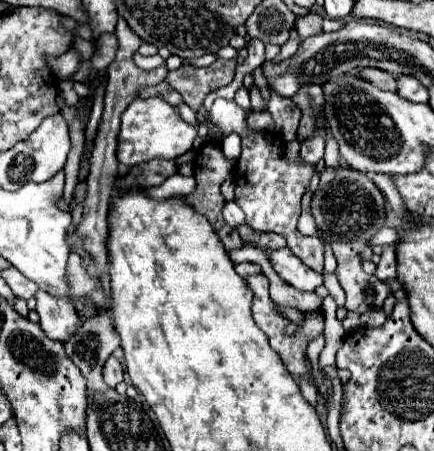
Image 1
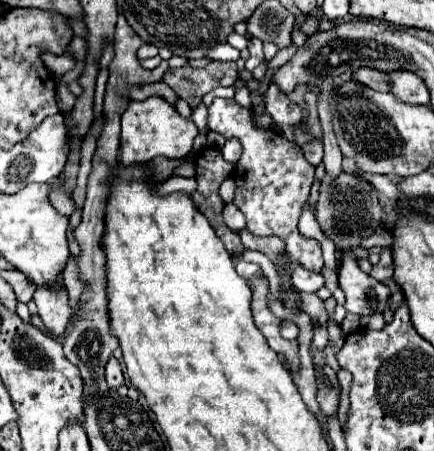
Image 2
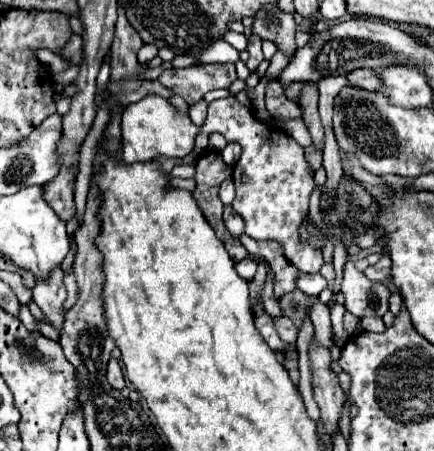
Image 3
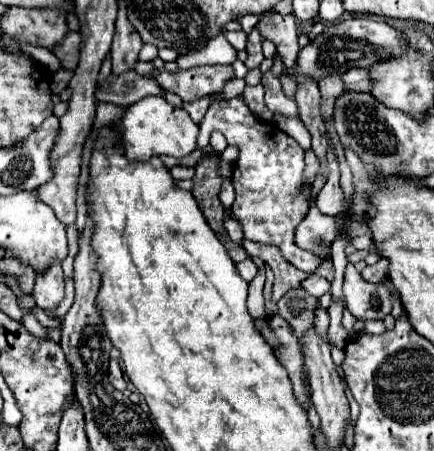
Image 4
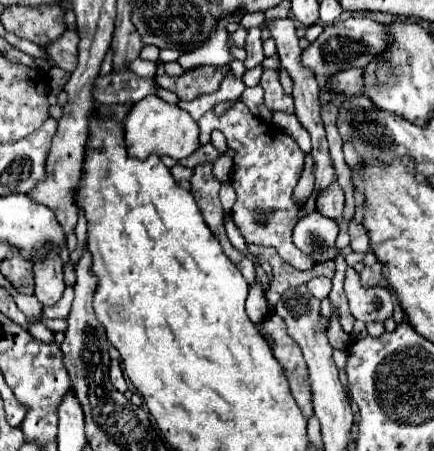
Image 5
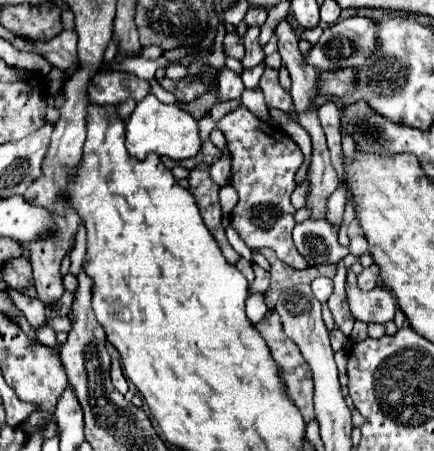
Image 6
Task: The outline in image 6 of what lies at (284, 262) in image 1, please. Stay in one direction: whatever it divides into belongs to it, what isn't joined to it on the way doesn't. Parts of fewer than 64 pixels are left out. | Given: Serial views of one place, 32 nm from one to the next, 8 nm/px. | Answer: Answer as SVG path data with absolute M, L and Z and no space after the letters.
M316 278L316 280L312 282L312 292L314 292L314 296L324 304L324 302L328 302L330 294L334 292L334 284L332 284L330 278Z

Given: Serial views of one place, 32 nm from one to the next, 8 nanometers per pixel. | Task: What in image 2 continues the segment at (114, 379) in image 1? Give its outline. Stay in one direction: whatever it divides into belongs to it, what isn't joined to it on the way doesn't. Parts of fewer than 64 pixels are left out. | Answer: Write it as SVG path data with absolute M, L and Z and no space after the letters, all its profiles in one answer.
M110 358L106 364L106 382L110 388L120 388L124 384L124 374L116 358Z

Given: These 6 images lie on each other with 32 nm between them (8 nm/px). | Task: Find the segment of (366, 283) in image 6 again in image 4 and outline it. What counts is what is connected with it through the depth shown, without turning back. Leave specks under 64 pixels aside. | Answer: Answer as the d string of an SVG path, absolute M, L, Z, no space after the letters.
M378 260L374 266L366 266L364 270L362 270L362 278L366 280L366 282L380 282L380 280L384 280L386 278L386 270L388 270L388 260Z

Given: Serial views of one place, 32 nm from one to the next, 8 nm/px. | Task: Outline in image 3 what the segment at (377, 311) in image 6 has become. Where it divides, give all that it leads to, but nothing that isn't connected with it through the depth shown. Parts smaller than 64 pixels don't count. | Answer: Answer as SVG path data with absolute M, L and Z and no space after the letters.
M346 262L342 278L342 294L346 298L344 306L358 318L364 316L384 316L388 312L390 290L384 284L368 280L356 270L354 262Z

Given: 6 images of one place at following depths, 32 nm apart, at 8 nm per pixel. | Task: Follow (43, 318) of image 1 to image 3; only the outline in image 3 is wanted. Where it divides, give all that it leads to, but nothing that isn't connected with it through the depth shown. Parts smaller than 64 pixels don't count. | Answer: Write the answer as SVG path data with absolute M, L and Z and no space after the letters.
M58 266L52 270L52 274L46 280L36 282L32 290L32 300L46 314L48 324L52 324L58 330L62 328L64 316L66 316L66 310L62 310L62 304L66 300L66 288L64 288L62 278L64 278L64 272Z

